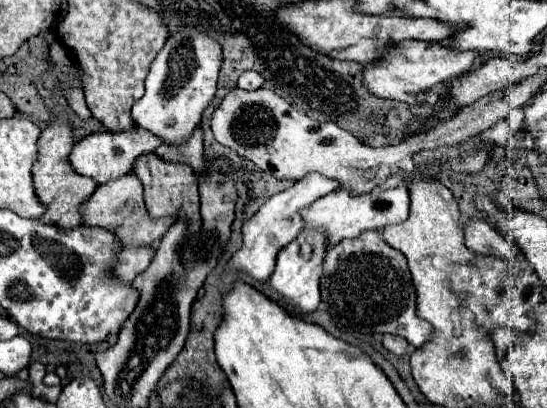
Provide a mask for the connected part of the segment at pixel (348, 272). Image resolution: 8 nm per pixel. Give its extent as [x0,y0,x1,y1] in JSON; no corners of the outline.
[321,231,433,349]

